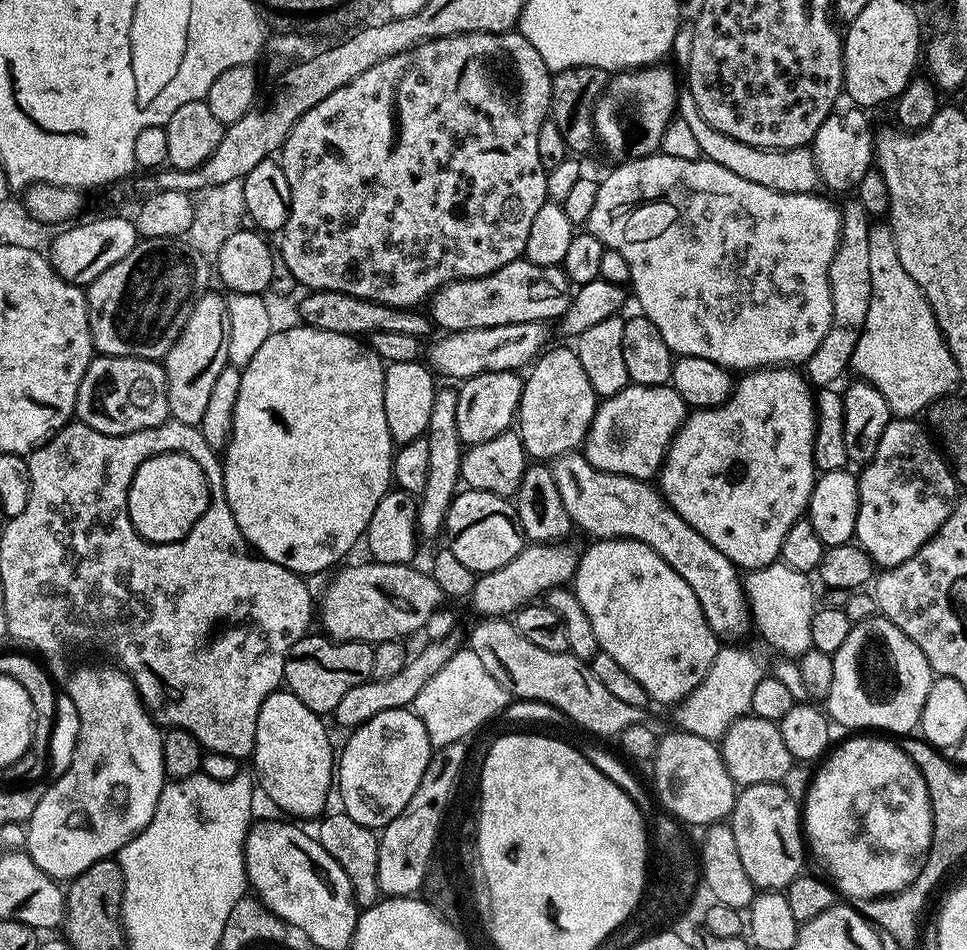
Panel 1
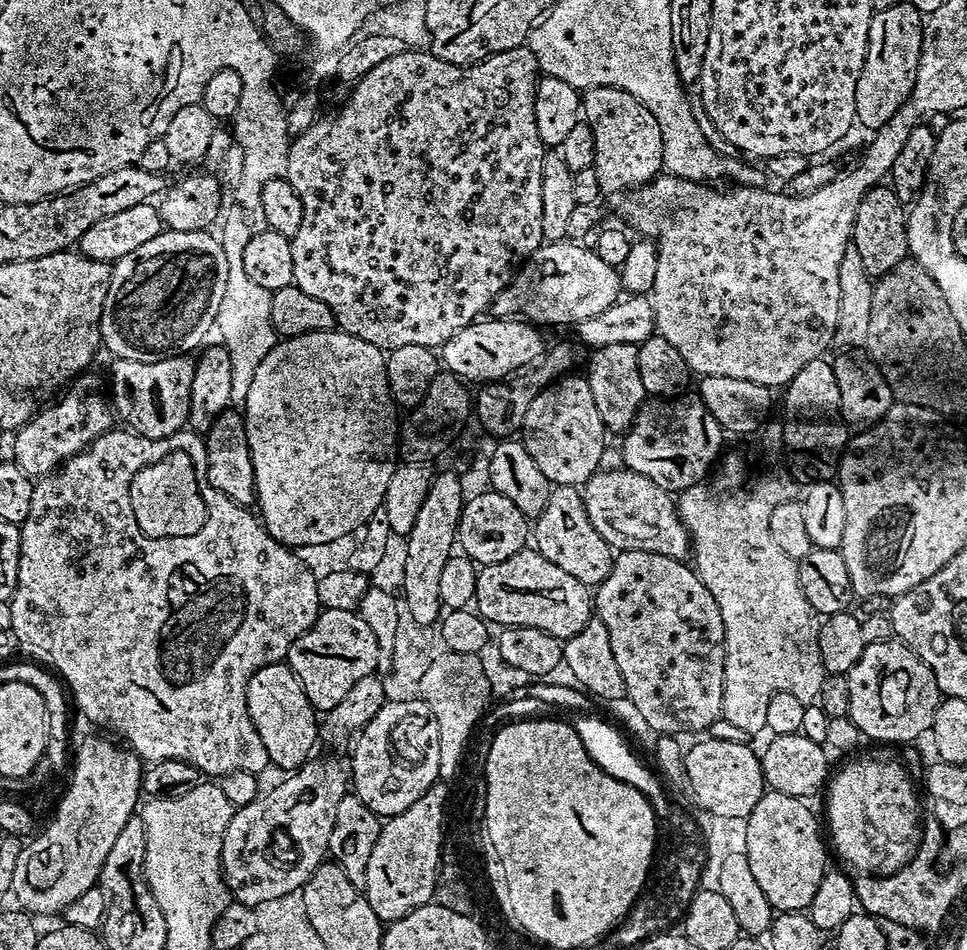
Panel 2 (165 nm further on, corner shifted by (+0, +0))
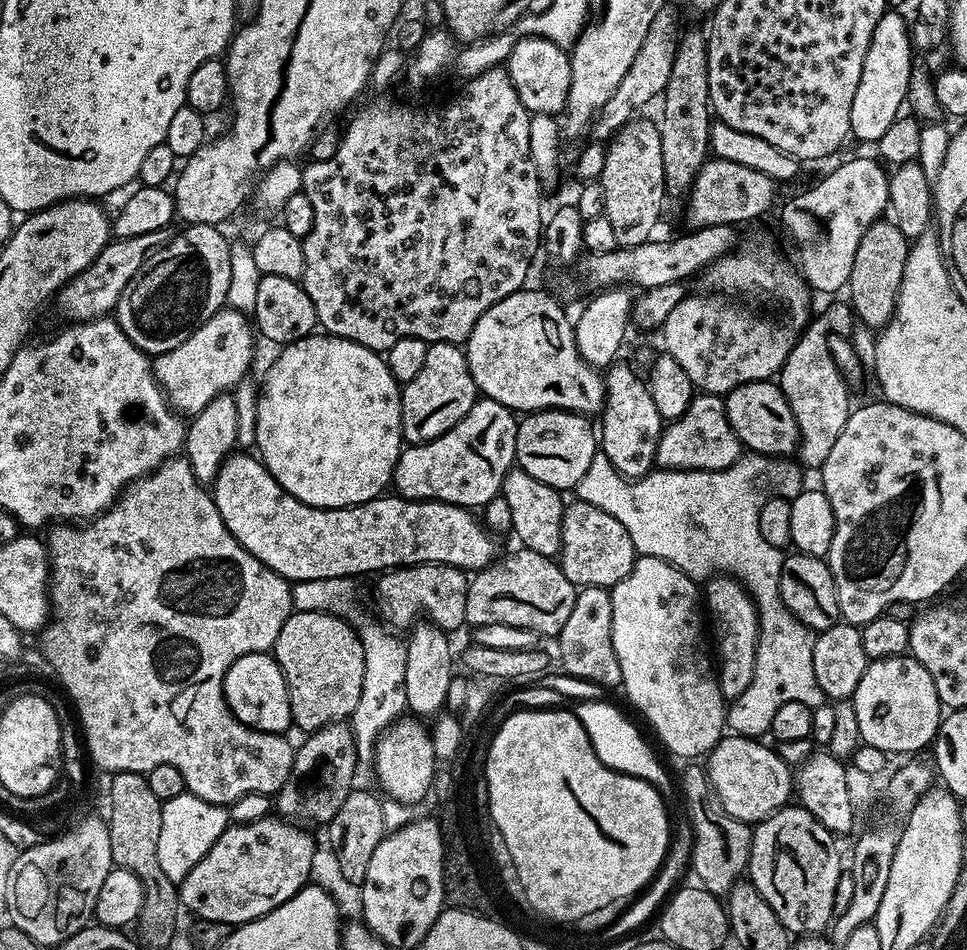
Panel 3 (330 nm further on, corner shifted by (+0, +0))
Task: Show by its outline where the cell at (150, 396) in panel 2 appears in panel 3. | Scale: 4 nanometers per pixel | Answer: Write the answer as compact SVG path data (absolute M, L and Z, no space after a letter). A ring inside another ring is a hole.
M232 307L214 313L212 317L182 346L155 361L158 379L177 412L197 416L214 398L231 393L249 375L252 355L256 352L254 324L243 311Z

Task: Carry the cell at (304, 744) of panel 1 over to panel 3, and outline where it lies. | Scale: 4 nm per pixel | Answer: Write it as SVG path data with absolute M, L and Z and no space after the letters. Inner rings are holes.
M251 652L235 660L224 675L224 697L228 709L248 728L284 734L287 728L293 727L288 687L275 655Z

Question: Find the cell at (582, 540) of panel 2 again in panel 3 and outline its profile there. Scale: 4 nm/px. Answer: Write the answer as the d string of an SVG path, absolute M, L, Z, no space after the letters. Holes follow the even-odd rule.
M578 499L565 507L558 563L572 584L580 588L610 590L630 574L637 555L630 534L626 534L626 526L622 526L618 518L606 514L606 510L598 510L598 506L590 506Z

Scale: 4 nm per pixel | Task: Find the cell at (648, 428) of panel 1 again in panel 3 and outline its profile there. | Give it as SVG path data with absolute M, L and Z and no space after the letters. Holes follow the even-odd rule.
M720 394L693 395L686 414L671 421L660 434L656 464L660 468L683 468L697 472L717 472L729 468L742 455L740 439L726 418L724 396Z

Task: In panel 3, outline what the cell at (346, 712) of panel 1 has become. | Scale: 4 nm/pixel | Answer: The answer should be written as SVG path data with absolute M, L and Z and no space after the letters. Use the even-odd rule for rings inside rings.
M272 814L263 816L258 822L232 824L218 838L218 842L210 846L202 862L198 862L198 866L194 866L194 870L190 870L190 874L186 874L186 878L179 881L181 905L187 911L189 908L194 915L201 916L201 921L229 926L248 924L282 906L309 883L311 859L318 844L316 840L312 841L308 832L311 831Z

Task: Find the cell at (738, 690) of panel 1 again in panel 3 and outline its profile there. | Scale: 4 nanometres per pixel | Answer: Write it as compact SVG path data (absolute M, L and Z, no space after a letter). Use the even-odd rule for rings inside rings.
M598 454L594 462L590 462L590 470L582 474L574 489L575 499L590 506L598 506L598 510L606 510L606 514L618 518L618 522L626 526L626 534L630 534L630 542L634 542L639 555L662 558L693 578L731 574L746 585L759 612L759 636L753 681L742 691L741 696L731 701L726 708L727 727L737 736L760 738L763 737L763 732L764 735L771 733L774 714L786 702L802 702L814 709L826 700L822 686L818 686L818 678L814 678L814 633L785 606L780 597L780 571L784 556L781 549L770 546L770 542L762 538L762 530L758 530L762 506L775 493L772 492L775 488L781 488L785 492L781 493L791 498L797 496L805 487L805 473L801 465L790 463L792 462L786 458L744 454L729 468L717 472L660 468L638 480L630 480L618 470L614 470L614 466L610 466L610 458Z

